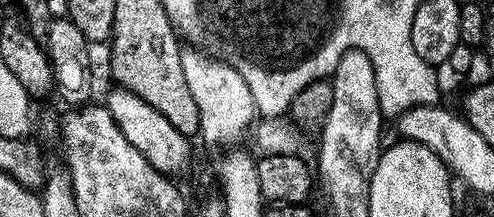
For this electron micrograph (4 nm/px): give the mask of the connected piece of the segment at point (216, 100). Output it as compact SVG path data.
M199 48L191 49L185 49L180 59L190 96L194 96L194 104L198 104L200 134L206 141L217 142L220 146L227 142L236 142L244 133L245 137L257 121L258 111L254 96L250 96L246 80L242 80L242 76L234 72L234 68L230 68L227 62L221 62L219 58L211 57Z

